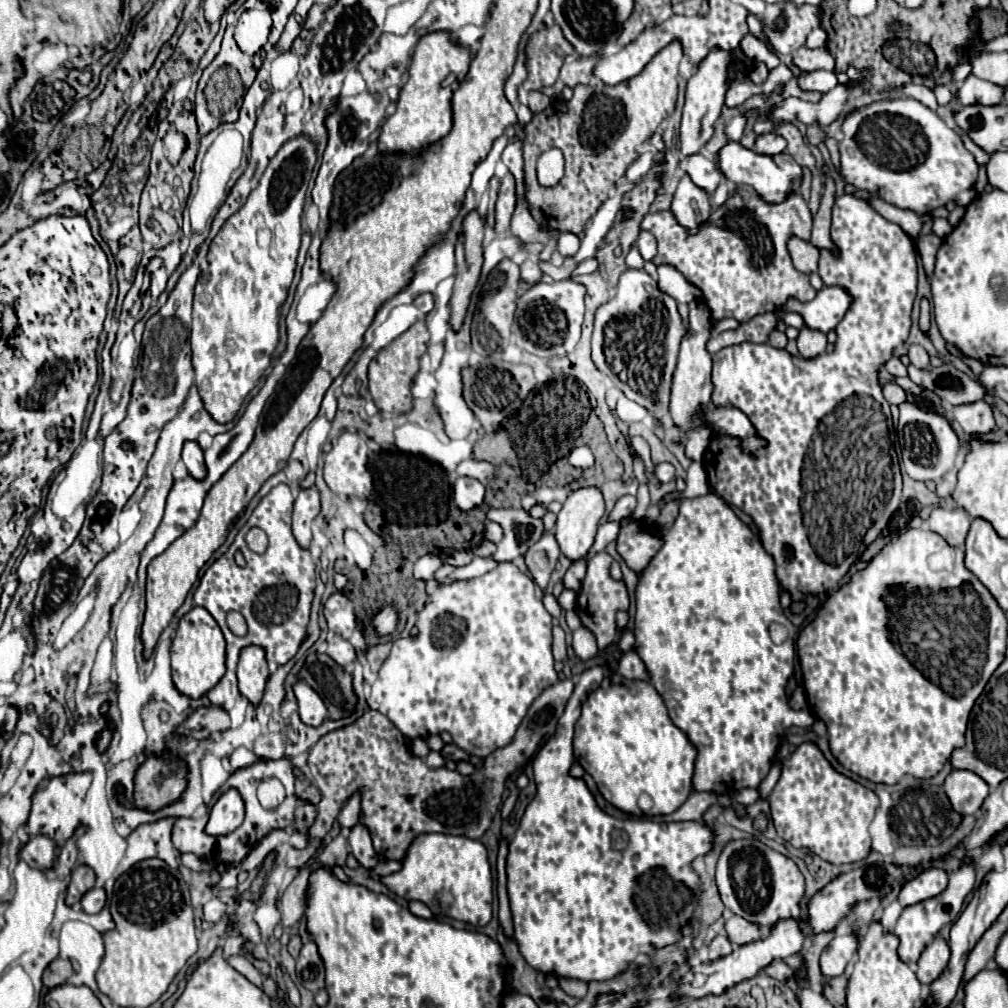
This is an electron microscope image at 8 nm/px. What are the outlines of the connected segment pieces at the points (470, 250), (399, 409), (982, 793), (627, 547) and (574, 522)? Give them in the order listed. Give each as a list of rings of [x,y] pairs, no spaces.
[[[471,212],[465,222],[463,230],[459,234],[459,242],[455,246],[455,258],[457,258],[457,276],[455,276],[455,288],[451,296],[451,318],[449,324],[455,332],[463,326],[471,294],[479,282],[481,266],[483,266],[483,220],[477,212]]]
[[[417,320],[405,334],[401,334],[387,348],[383,348],[369,364],[369,394],[381,412],[403,414],[411,410],[413,402],[411,384],[419,372],[419,360],[427,352],[427,344],[429,344],[427,324],[425,320]]]
[[[953,770],[943,788],[953,810],[961,816],[975,814],[989,794],[987,782],[969,770]]]
[[[621,520],[621,532],[617,536],[617,552],[623,556],[627,566],[641,574],[643,566],[657,554],[663,540],[653,536],[649,528],[641,526],[641,522]]]
[[[581,488],[569,494],[553,528],[565,558],[575,562],[589,552],[603,514],[605,504],[599,488]]]

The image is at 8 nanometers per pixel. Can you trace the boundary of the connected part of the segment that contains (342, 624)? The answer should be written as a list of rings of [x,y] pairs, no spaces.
[[[335,592],[325,602],[325,618],[327,618],[329,630],[339,634],[341,638],[347,638],[347,640],[351,638],[353,630],[357,628],[353,602],[345,594],[341,594],[341,592]]]

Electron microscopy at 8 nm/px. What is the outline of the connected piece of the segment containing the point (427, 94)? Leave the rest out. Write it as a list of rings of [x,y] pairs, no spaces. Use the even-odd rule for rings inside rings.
[[[433,32],[423,36],[415,48],[415,54],[409,66],[409,80],[399,94],[397,110],[383,124],[383,130],[379,136],[379,148],[387,152],[395,152],[395,150],[411,152],[411,150],[421,150],[423,146],[447,136],[453,124],[451,96],[455,88],[465,80],[471,58],[473,58],[471,48],[453,40],[449,32]],[[451,74],[455,76],[455,82],[445,86]]]

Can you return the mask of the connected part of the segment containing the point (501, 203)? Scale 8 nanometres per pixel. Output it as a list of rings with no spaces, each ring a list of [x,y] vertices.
[[[505,174],[497,198],[497,208],[495,208],[495,220],[497,220],[495,232],[505,232],[509,228],[511,216],[515,212],[515,204],[517,204],[517,184],[513,174]]]

